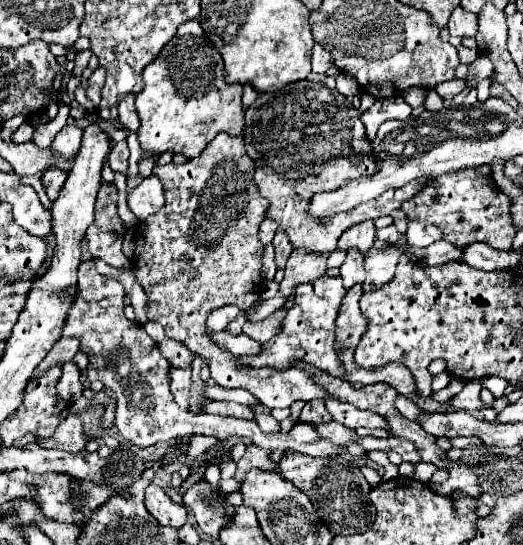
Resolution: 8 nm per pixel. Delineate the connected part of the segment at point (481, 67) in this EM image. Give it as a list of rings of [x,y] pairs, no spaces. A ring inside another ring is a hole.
[[[478,55],[476,61],[470,63],[470,71],[468,71],[468,77],[466,79],[468,79],[470,87],[476,87],[482,79],[490,77],[492,71],[494,71],[494,67],[492,67],[490,59],[486,59],[486,55]]]

